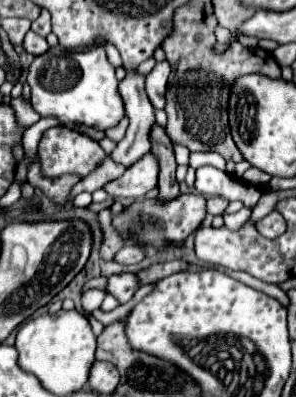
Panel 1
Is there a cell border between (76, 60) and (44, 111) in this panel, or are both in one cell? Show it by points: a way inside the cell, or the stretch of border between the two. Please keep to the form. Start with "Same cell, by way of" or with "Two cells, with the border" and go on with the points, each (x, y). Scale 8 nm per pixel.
Same cell, by way of (83, 61), (88, 82)

